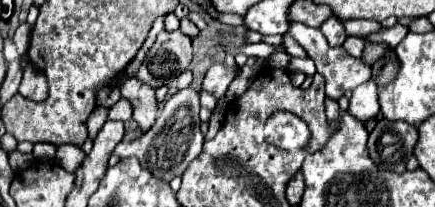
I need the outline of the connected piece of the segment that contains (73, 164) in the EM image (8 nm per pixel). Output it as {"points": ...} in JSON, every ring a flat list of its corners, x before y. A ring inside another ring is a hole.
{"points":[[66,144,58,147,58,153,56,153,56,161,60,163,60,167,64,167,66,171,74,173,76,169,82,163,84,159,84,151,80,147,74,147,74,145]]}

